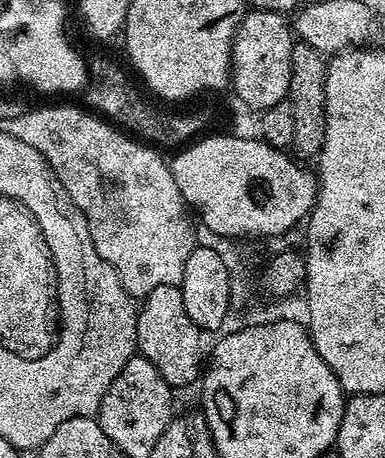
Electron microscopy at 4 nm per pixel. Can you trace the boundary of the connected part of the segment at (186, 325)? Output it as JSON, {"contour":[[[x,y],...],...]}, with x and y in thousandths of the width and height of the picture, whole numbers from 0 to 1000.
{"contour":[[[462,622],[413,624],[392,633],[364,657],[356,683],[353,766],[413,808],[418,823],[442,847],[468,852],[488,838],[509,841],[527,819],[527,777],[522,786],[522,734],[527,718],[506,712],[475,670],[475,642]]]}

